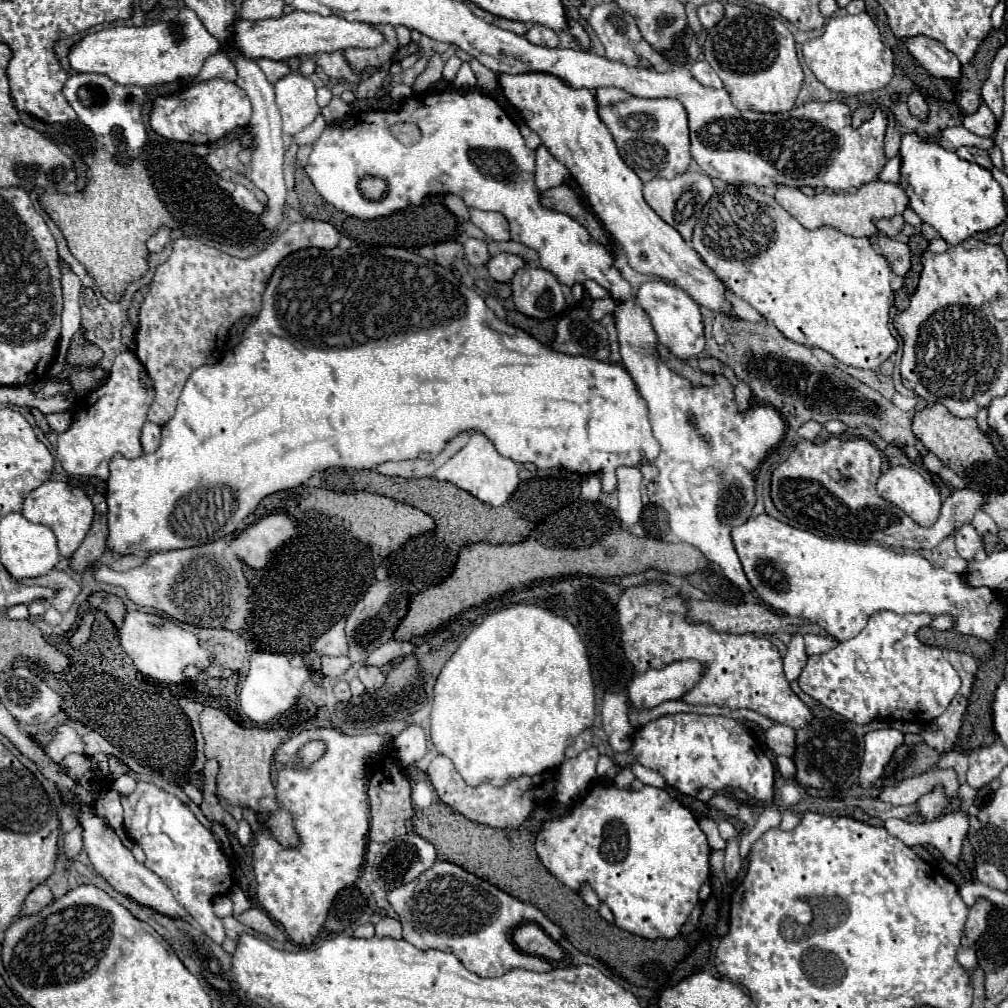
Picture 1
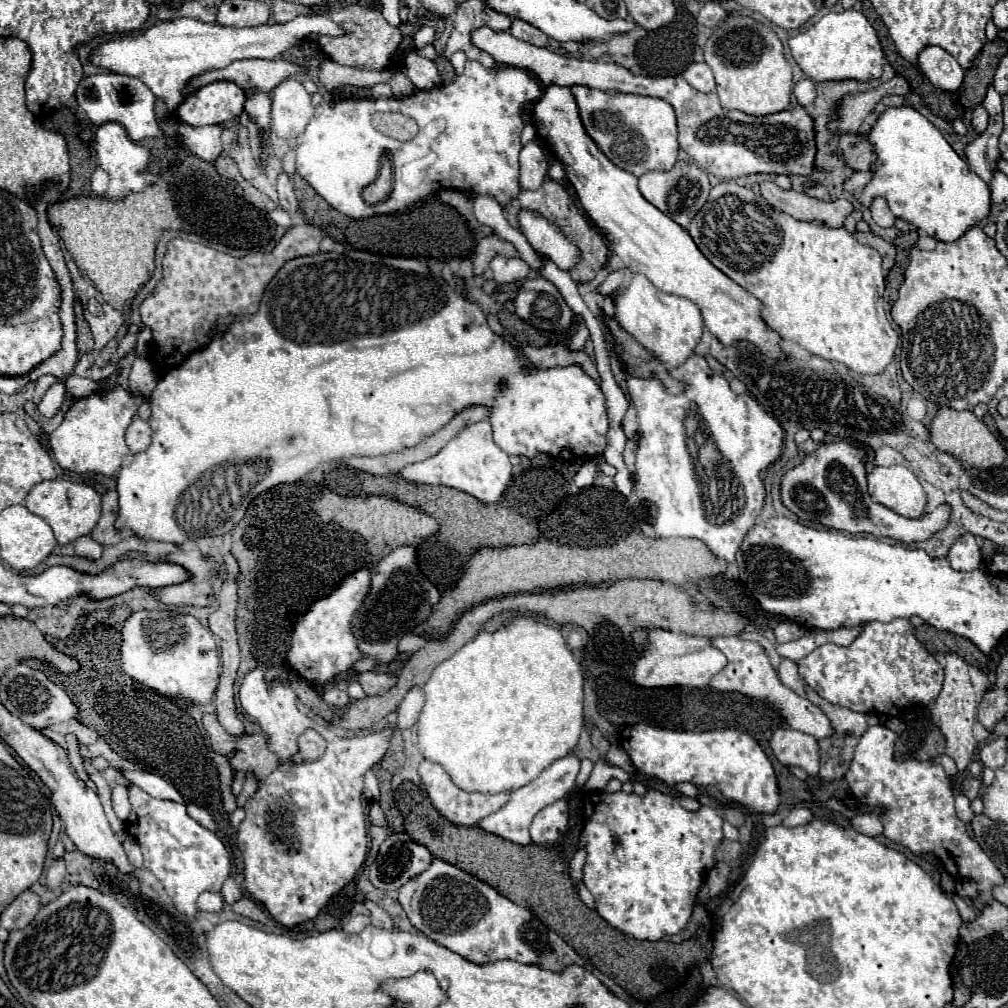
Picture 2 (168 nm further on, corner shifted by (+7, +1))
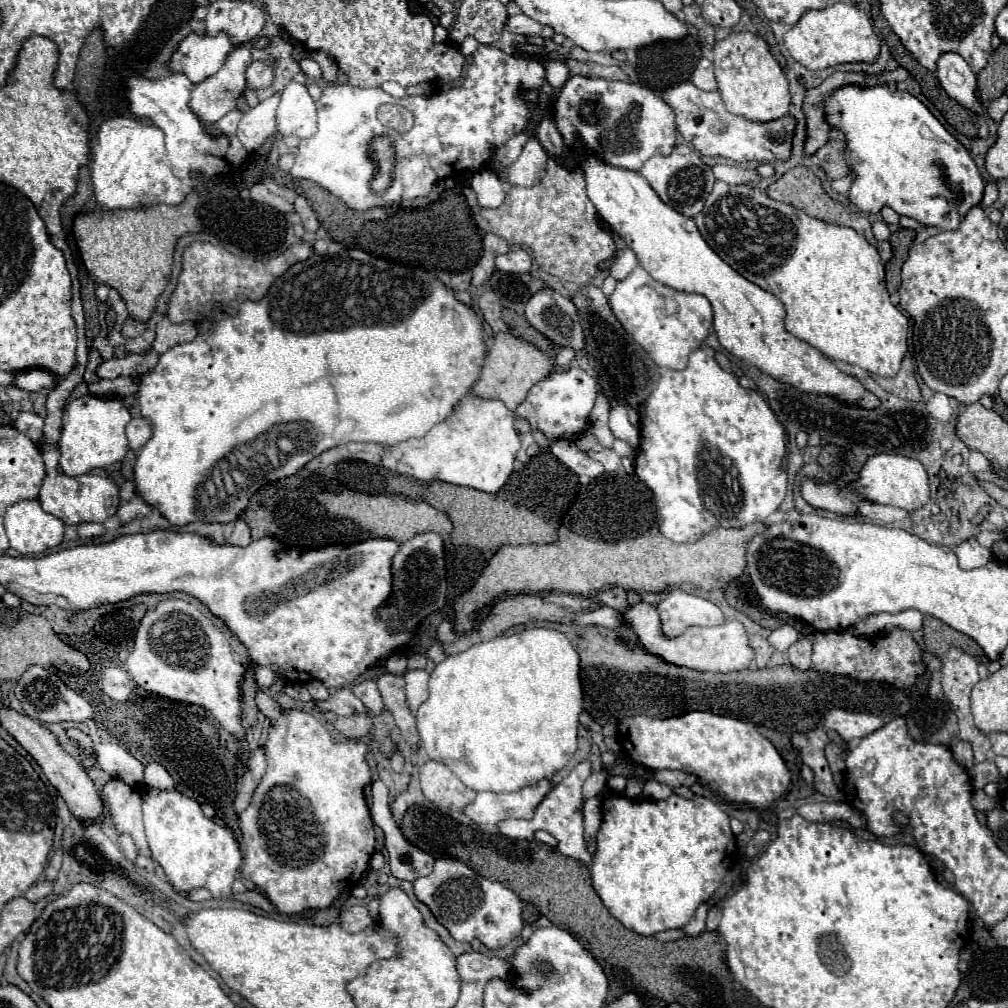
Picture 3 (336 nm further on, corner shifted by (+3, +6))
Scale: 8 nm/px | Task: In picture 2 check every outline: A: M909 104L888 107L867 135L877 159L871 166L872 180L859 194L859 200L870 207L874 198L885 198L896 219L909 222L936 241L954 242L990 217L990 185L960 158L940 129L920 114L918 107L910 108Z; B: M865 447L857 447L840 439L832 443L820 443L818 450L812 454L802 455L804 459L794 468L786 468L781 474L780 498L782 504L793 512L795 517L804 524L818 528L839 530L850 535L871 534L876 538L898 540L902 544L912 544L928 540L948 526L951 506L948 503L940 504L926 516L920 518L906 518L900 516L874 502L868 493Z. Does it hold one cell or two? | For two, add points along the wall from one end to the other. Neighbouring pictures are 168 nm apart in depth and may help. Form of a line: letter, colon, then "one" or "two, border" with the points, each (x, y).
A: one
B: one

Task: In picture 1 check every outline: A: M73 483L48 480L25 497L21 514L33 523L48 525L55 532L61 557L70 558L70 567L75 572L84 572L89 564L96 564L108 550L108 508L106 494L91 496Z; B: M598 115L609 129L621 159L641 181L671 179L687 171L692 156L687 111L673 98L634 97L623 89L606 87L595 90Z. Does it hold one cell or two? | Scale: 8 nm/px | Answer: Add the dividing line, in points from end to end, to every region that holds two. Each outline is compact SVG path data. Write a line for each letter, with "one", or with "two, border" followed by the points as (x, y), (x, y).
A: two, border (90, 497), (95, 512), (85, 536), (70, 558)
B: two, border (632, 96), (625, 100), (618, 100), (598, 106)

